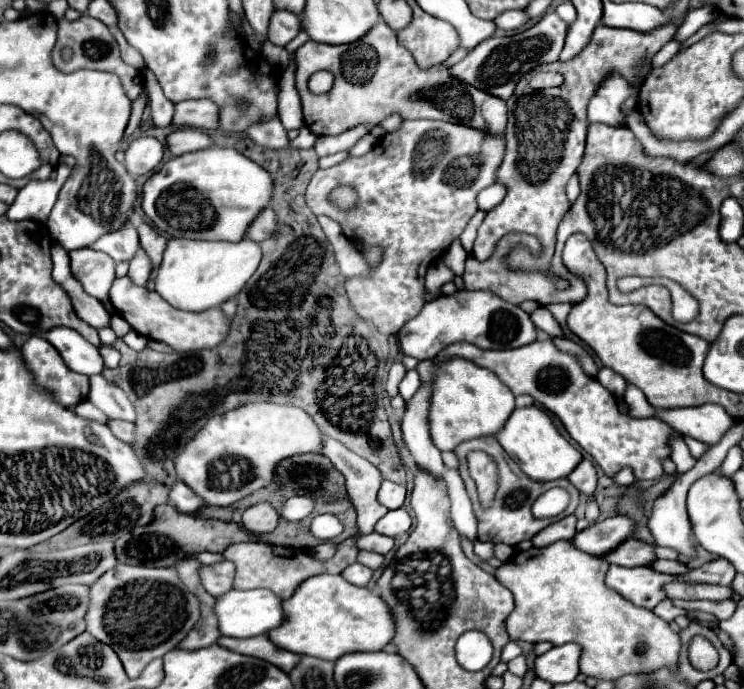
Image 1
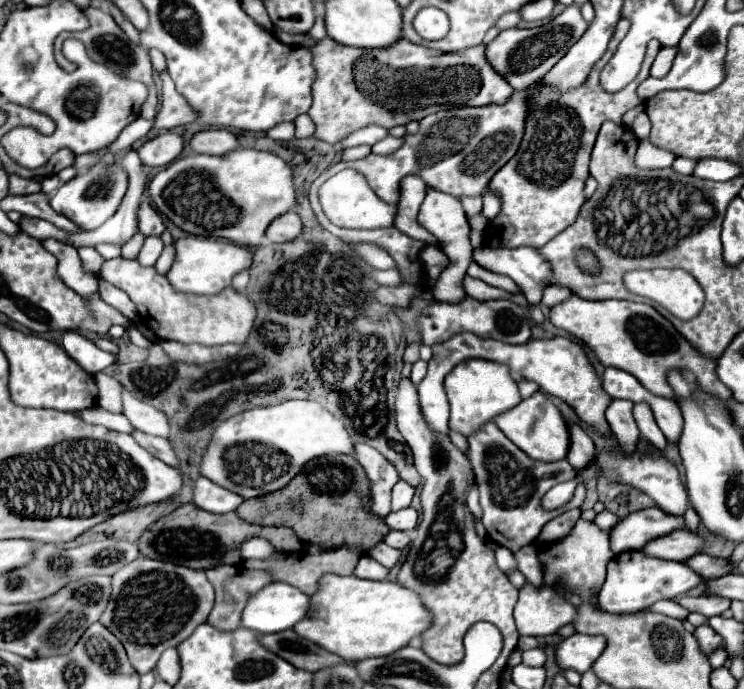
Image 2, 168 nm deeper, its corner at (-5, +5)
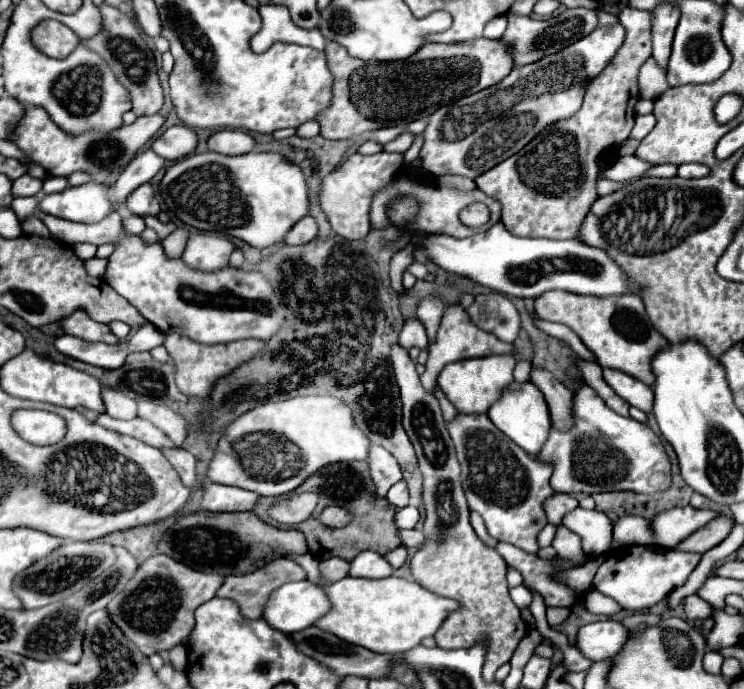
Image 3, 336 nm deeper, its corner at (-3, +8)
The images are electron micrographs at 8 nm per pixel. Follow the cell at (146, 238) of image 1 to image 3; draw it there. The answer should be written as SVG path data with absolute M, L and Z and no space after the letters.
M144 183L142 187L134 189L130 193L130 197L126 199L126 209L140 217L146 217L146 215L156 217L160 213L160 201L158 201L158 193L156 193L154 185Z

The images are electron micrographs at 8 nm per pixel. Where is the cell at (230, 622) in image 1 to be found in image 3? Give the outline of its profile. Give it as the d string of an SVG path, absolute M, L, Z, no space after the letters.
M310 581L286 583L274 591L266 603L264 619L278 631L288 635L312 627L322 615L332 609L324 591Z

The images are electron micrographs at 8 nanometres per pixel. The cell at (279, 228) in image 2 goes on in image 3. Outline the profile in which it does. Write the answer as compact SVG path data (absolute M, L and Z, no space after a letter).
M304 217L286 235L286 245L304 245L304 243L310 243L316 235L318 235L316 219L314 217Z

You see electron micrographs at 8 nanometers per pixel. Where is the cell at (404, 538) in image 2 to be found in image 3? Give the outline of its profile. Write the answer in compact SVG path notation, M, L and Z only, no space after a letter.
M410 529L410 531L400 531L402 535L402 545L404 547L420 547L424 543L424 533L418 529Z

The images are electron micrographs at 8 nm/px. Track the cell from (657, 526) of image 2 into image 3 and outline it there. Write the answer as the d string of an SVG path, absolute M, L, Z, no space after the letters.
M690 505L678 507L656 515L652 521L652 531L660 547L674 549L678 543L682 543L694 531L702 529L714 517L718 517L718 513L712 509L694 509Z

